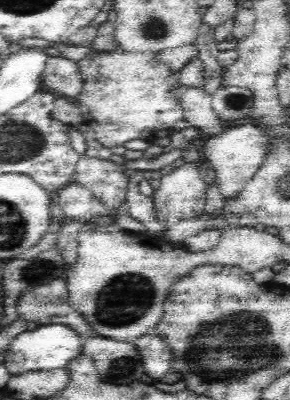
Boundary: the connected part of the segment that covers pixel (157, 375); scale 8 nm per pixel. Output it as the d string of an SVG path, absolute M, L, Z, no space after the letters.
M151 334L151 336L143 336L135 340L135 348L139 348L139 354L143 356L143 374L153 378L153 380L161 380L167 372L171 370L171 352L169 348L161 342L159 336Z

